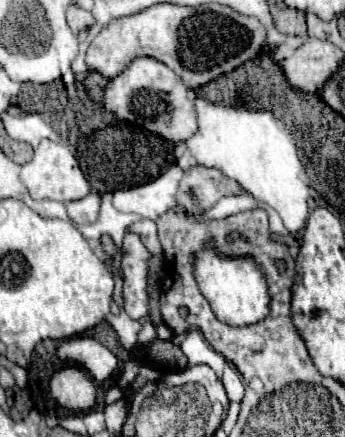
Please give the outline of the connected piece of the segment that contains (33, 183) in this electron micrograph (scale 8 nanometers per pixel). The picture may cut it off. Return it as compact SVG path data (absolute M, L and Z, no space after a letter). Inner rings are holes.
M71 122L69 128L70 136L60 137L55 143L54 141L50 141L50 139L44 139L44 141L38 145L32 161L28 161L28 163L22 167L20 179L22 179L22 183L26 185L26 189L28 189L28 193L30 193L32 199L54 199L54 201L66 203L66 201L84 199L84 197L88 195L88 181L86 181L86 177L82 175L80 167L78 167L78 161L74 159L77 142L73 140L75 136L71 136ZM65 138L72 140L72 142L76 144L72 144L71 142L67 143Z

